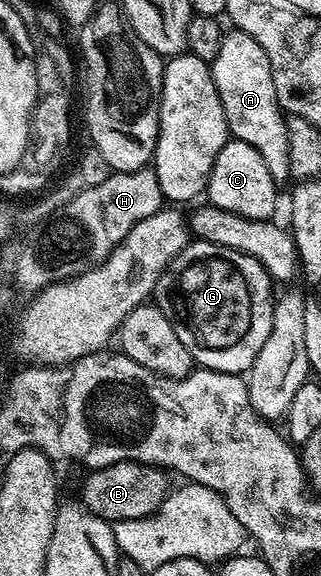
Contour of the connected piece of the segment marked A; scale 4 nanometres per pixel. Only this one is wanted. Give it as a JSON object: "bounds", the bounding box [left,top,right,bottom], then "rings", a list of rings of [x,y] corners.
{"bounds":[210,28,291,183],"rings":[[[232,28],[224,32],[221,51],[217,51],[217,59],[210,62],[210,67],[217,95],[221,95],[221,107],[225,111],[230,136],[249,143],[249,147],[253,147],[253,151],[265,159],[265,168],[276,183],[286,182],[291,175],[287,117],[279,107],[269,59],[265,51],[261,51],[261,43],[240,29]]]}

